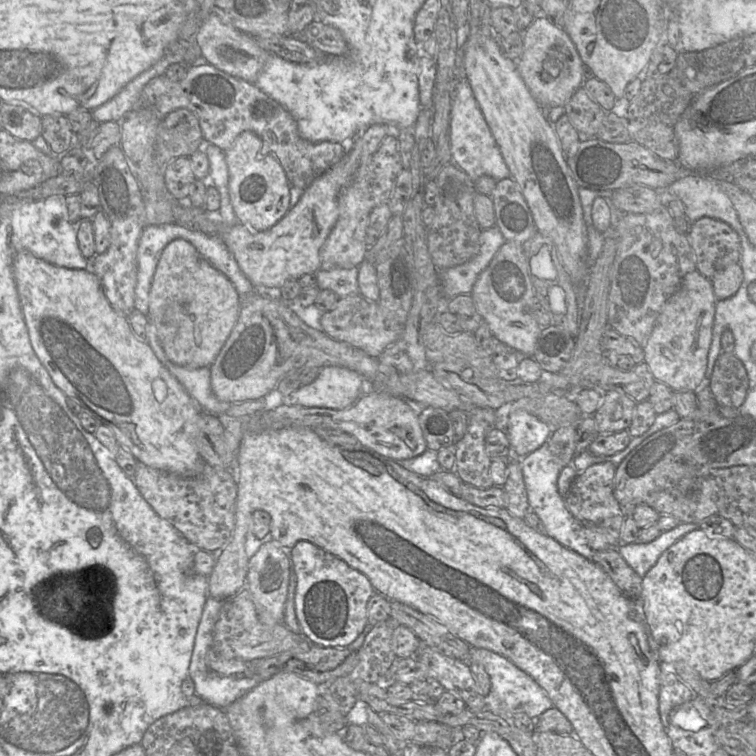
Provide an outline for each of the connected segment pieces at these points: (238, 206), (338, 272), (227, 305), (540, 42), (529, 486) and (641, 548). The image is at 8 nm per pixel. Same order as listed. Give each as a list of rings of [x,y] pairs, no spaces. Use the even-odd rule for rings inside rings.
[[[243,131],[225,152],[229,171],[229,195],[239,223],[253,231],[273,227],[291,208],[290,183],[279,161],[263,140],[252,131]]]
[[[358,267],[319,270],[316,286],[320,290],[333,291],[339,298],[356,295],[359,294],[358,273]]]
[[[179,238],[172,240],[170,243],[167,244],[162,252],[153,277],[149,294],[149,310],[147,317],[149,323],[153,323],[156,326],[157,335],[160,343],[164,349],[167,358],[171,362],[186,368],[210,367],[234,328],[238,320],[240,307],[241,297],[237,293],[231,281],[222,272],[217,270],[207,259],[201,256],[197,249],[189,241]]]
[[[541,14],[523,32],[523,53],[516,66],[531,95],[544,108],[565,106],[584,82],[584,63],[573,41],[563,27]]]
[[[548,440],[539,449],[524,457],[521,465],[531,511],[542,521],[546,534],[592,561],[594,550],[580,535],[580,522],[569,511],[565,498],[558,491],[558,477],[566,465],[550,451]]]
[[[680,523],[674,529],[662,533],[652,542],[620,545],[618,552],[626,563],[643,579],[669,547],[688,533],[698,529],[697,524]]]

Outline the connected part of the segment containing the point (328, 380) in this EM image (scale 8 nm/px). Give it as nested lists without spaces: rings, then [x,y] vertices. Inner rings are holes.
[[[340,366],[321,368],[318,377],[290,394],[285,404],[305,408],[343,410],[362,395],[363,377],[358,372]]]

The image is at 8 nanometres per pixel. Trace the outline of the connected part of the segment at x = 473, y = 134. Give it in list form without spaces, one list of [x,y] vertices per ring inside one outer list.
[[[459,77],[456,81],[450,114],[449,138],[452,162],[473,181],[482,175],[491,176],[496,181],[511,177],[466,77]]]

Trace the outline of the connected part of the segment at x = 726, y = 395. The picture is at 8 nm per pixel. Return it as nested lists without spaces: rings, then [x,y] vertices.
[[[722,351],[710,377],[710,390],[718,406],[740,407],[749,391],[749,380],[741,360],[734,353]]]

